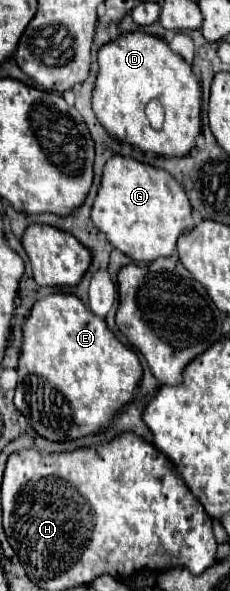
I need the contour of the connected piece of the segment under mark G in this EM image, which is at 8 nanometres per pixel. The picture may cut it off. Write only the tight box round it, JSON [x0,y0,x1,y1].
[91,155,195,261]

